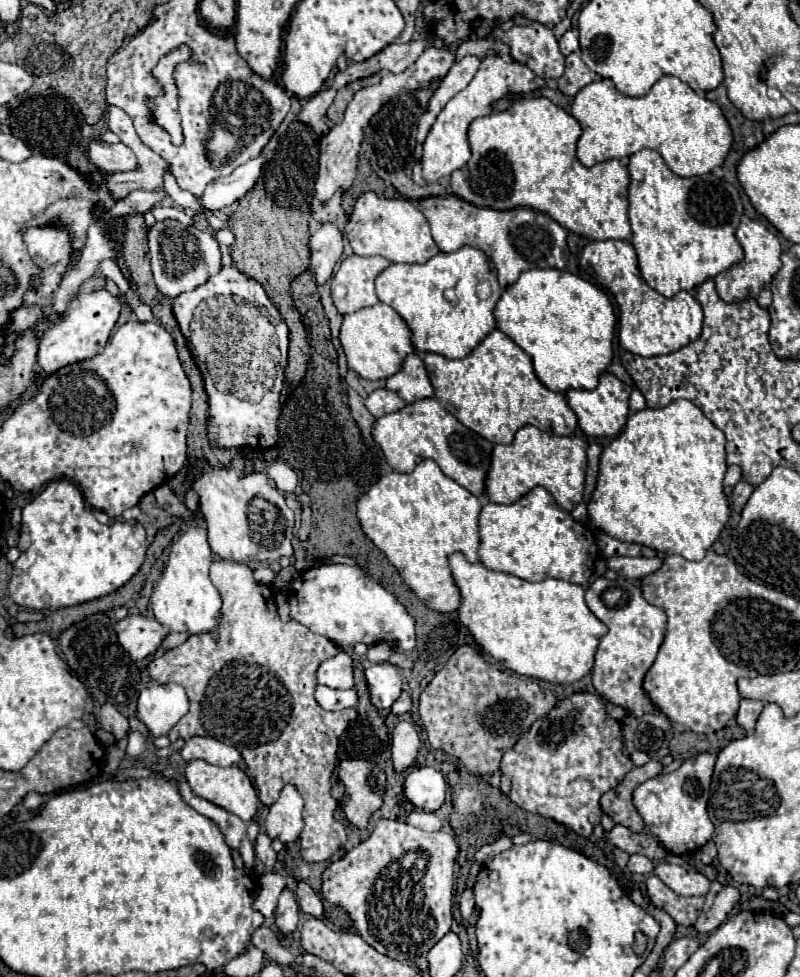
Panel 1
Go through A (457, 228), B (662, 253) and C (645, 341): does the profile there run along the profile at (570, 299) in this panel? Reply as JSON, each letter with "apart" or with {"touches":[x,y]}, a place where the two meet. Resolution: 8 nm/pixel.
{"A":{"touches":[534,268]},"B":"apart","C":{"touches":[601,286]}}

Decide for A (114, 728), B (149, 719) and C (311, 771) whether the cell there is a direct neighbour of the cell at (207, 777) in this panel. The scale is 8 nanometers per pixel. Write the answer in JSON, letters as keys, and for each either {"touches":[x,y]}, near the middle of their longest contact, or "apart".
{"A":"apart","B":"apart","C":{"touches":[252,782]}}

